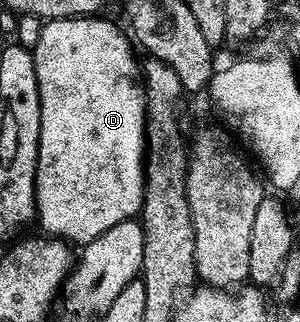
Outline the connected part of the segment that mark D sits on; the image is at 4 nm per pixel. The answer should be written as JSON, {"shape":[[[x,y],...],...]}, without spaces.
{"shape":[[[93,17],[90,19],[49,19],[43,24],[44,27],[40,31],[40,36],[36,39],[36,47],[31,48],[32,56],[34,57],[34,73],[38,77],[38,93],[40,94],[40,144],[38,145],[38,157],[36,158],[36,214],[35,218],[40,219],[40,227],[45,236],[63,239],[72,245],[83,245],[94,241],[94,237],[98,237],[102,233],[106,233],[106,229],[114,229],[114,225],[118,225],[127,219],[136,219],[141,212],[144,197],[144,169],[146,166],[146,104],[144,101],[144,89],[142,86],[142,67],[136,63],[136,55],[132,52],[134,43],[127,34],[120,32],[120,27],[116,23],[111,23],[105,17]]]}

